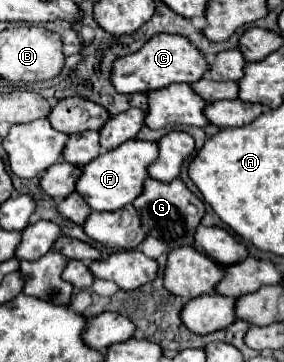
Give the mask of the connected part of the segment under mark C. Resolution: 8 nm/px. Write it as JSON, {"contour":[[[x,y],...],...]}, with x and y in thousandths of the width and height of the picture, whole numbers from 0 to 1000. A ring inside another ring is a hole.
{"contour":[[[546,94],[532,110],[504,122],[496,138],[426,155],[398,171],[391,188],[391,232],[419,260],[475,260],[475,254],[525,254],[581,243],[609,227],[694,227],[729,199],[729,171],[715,149],[644,99],[609,94]]]}

